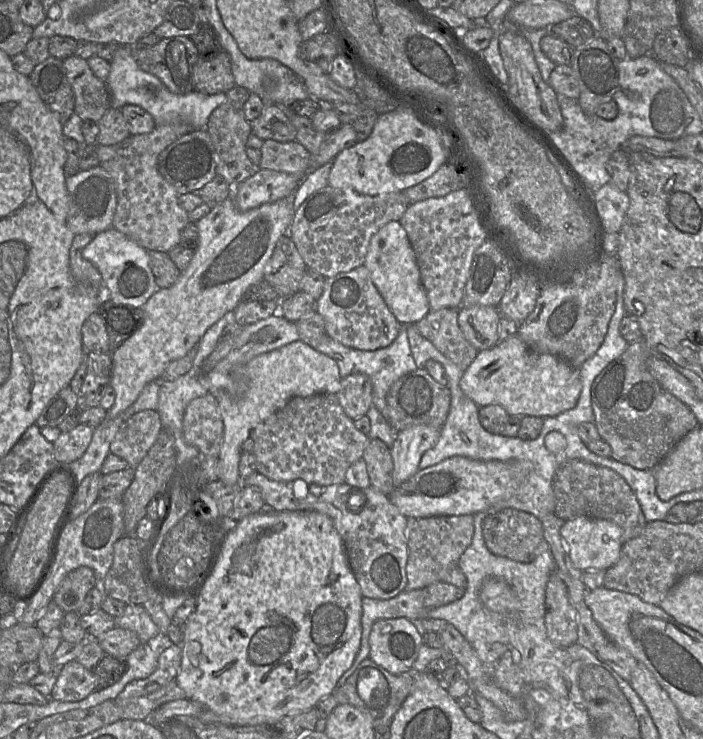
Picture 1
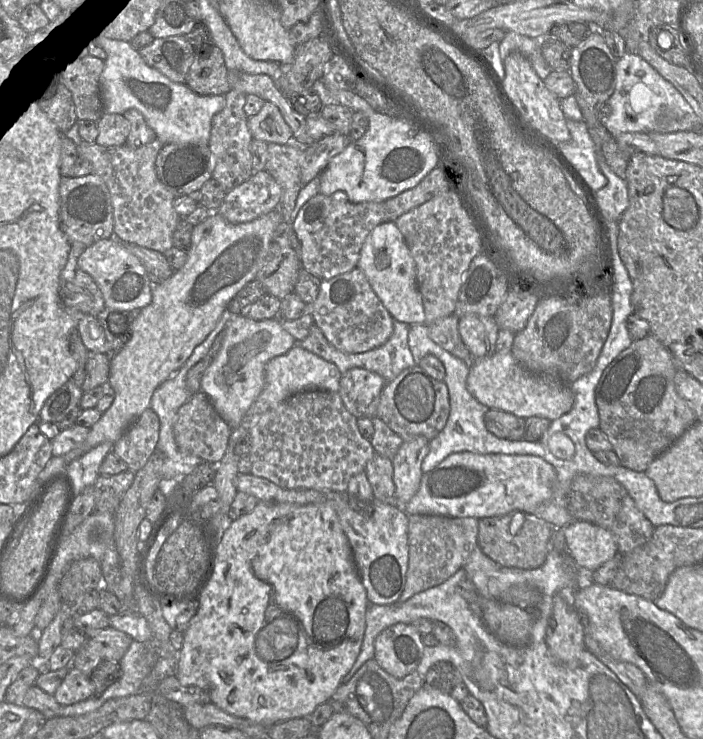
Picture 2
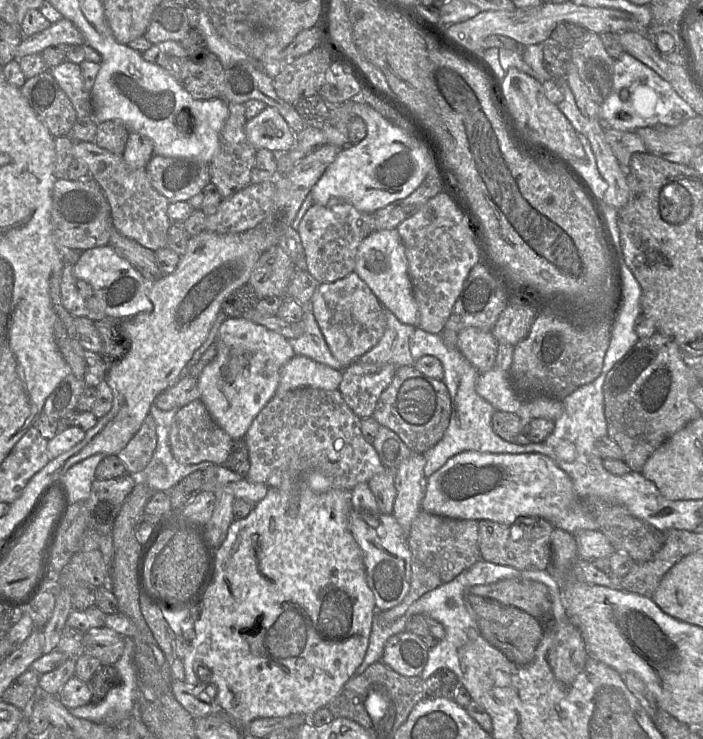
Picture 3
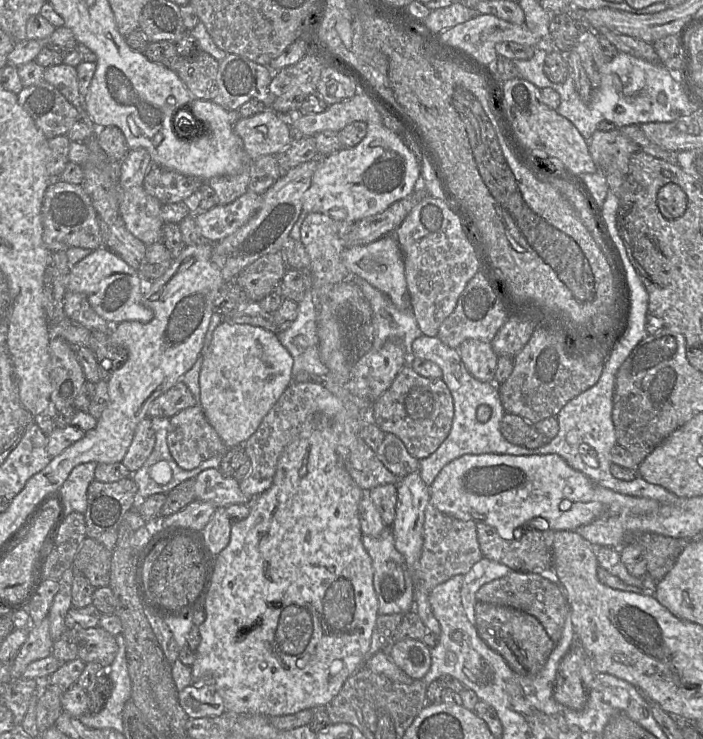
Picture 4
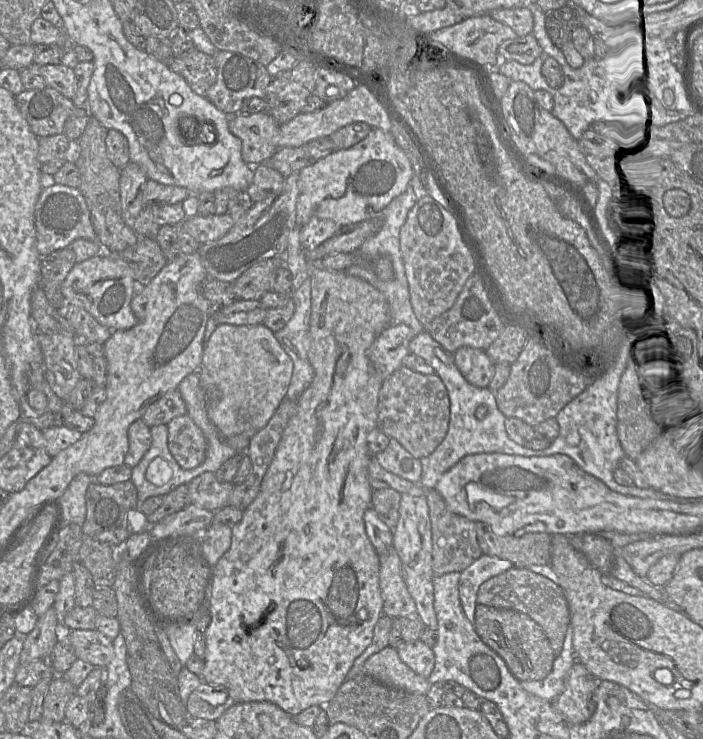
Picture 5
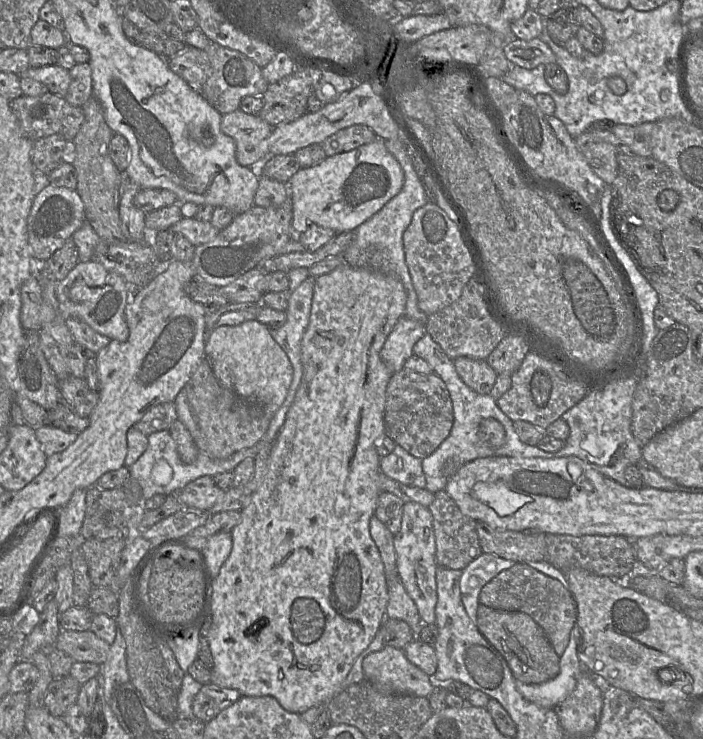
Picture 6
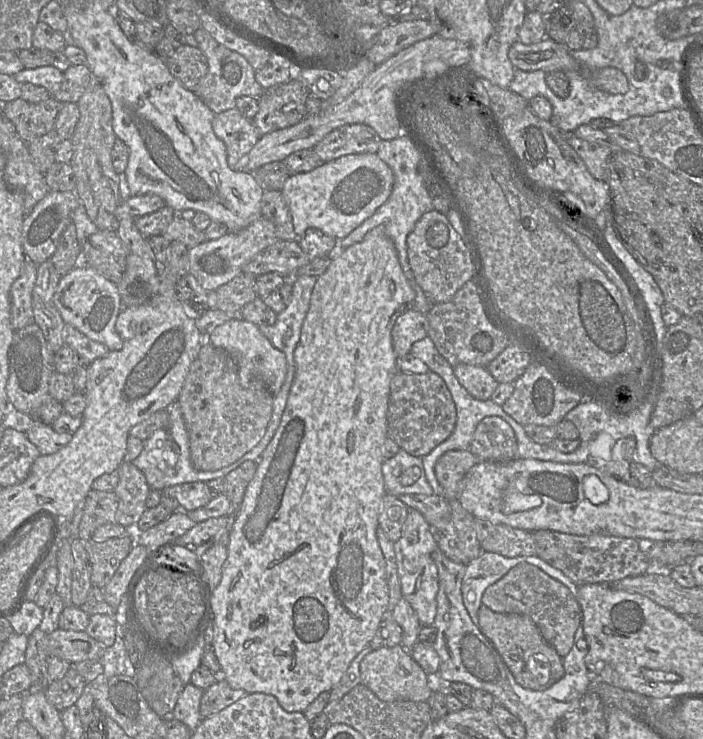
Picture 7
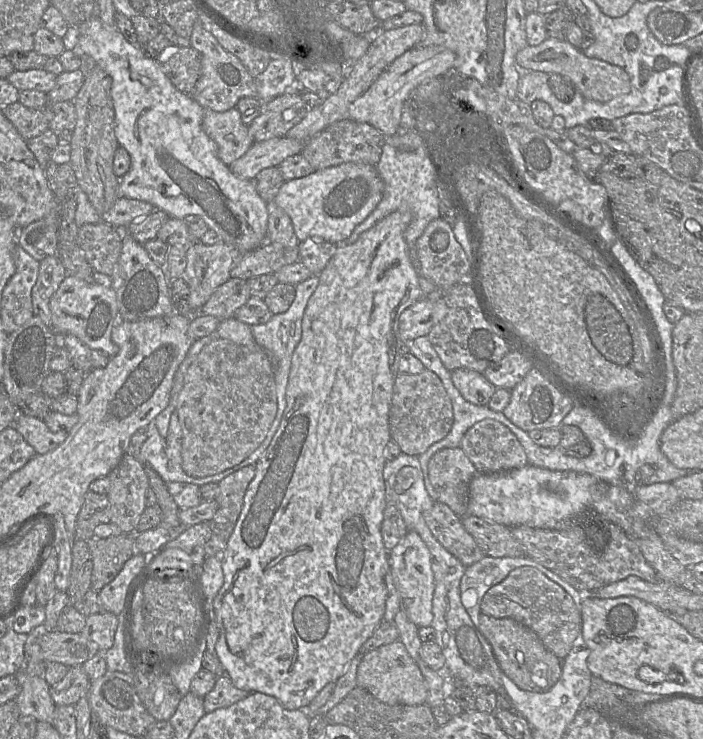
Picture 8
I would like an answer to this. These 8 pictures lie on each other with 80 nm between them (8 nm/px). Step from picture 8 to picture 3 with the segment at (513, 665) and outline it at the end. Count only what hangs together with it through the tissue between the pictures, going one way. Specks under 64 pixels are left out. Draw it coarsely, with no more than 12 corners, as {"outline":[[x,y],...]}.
{"outline":[[469,592],[479,630],[517,665],[534,660],[538,619]]}

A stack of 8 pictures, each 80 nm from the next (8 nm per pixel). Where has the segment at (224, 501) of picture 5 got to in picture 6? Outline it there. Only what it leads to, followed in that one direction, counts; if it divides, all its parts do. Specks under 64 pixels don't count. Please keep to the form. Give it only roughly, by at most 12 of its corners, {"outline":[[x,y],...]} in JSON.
{"outline":[[212,476],[175,494],[183,507],[209,511],[224,496]]}

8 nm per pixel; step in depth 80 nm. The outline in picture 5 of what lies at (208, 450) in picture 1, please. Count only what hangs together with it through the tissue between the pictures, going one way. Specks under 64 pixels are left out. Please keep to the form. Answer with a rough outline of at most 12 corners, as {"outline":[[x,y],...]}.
{"outline":[[188,414],[173,418],[168,449],[181,468],[206,458],[207,442]]}

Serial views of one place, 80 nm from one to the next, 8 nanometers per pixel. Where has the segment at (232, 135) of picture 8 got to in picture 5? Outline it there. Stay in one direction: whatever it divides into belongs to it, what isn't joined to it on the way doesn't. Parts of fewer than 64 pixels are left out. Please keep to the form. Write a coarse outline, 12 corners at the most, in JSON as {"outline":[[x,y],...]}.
{"outline":[[266,112],[230,116],[246,164],[279,149],[280,125]]}

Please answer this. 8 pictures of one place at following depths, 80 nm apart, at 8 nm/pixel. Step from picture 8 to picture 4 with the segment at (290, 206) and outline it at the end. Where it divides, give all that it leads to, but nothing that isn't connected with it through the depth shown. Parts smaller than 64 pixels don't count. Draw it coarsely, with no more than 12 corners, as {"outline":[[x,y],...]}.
{"outline":[[383,124],[321,157],[302,210],[354,223],[412,194],[417,157]]}

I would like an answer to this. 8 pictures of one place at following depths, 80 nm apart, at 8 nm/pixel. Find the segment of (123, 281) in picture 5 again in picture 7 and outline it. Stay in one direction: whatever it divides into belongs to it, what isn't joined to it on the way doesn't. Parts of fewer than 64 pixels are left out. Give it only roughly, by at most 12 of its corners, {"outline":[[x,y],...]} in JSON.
{"outline":[[80,263],[53,300],[65,324],[122,349],[117,284]]}

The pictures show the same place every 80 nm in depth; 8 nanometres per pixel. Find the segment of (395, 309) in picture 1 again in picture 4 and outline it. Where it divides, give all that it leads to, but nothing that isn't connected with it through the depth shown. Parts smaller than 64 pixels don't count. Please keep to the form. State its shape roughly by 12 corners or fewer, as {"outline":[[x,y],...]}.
{"outline":[[394,235],[346,248],[352,275],[411,308],[402,250]]}

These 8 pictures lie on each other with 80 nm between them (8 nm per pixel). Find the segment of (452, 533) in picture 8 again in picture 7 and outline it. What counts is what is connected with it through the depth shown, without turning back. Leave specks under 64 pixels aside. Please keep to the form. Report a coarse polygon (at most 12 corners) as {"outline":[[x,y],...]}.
{"outline":[[408,494],[397,498],[419,511],[433,531],[450,523],[443,496]]}

